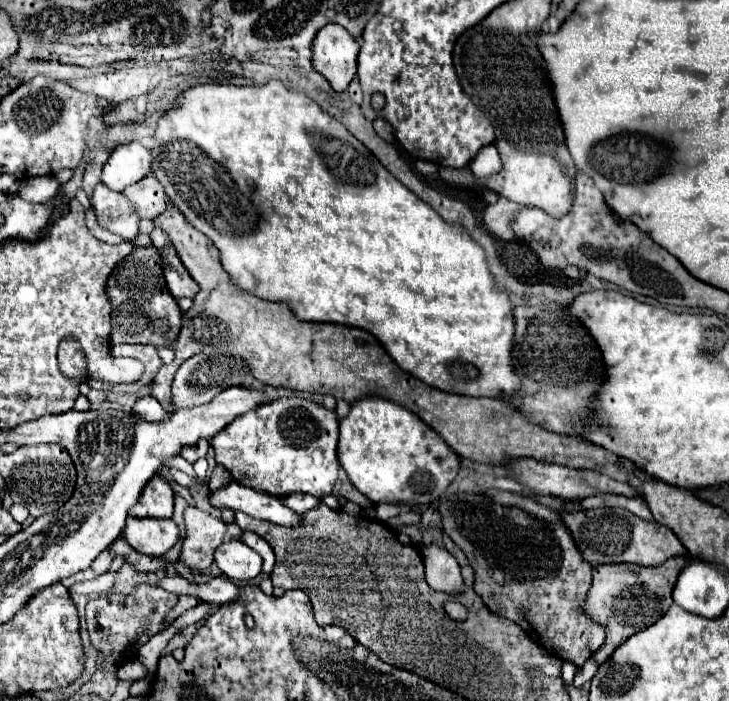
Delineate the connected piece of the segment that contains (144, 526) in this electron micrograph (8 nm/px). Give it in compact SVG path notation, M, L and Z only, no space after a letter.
M127 518L121 534L135 550L151 556L165 556L179 542L179 528L173 520Z

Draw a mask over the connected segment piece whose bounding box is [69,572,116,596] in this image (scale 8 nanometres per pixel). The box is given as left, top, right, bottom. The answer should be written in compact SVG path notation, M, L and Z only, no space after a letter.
M107 572L101 574L99 578L95 578L95 580L85 580L85 582L73 584L73 586L69 588L69 592L71 592L71 594L97 594L97 596L101 596L101 594L111 592L115 577L115 572Z

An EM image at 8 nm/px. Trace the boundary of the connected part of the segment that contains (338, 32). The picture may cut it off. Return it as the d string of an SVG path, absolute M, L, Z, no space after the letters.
M331 22L317 32L313 40L313 60L311 62L315 70L329 80L335 92L343 92L347 90L347 86L351 84L351 80L357 74L357 54L359 54L359 42L343 26Z

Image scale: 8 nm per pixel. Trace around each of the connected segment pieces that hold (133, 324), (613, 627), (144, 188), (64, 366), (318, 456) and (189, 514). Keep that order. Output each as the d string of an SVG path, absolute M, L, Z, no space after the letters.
M135 248L123 258L107 280L107 296L111 300L111 344L151 344L171 346L181 328L181 310L177 300L165 288L159 250Z
M675 556L663 562L661 566L639 566L639 564L601 564L593 570L593 584L585 600L585 616L595 620L605 628L605 644L595 652L595 664L603 664L613 650L623 644L635 632L645 630L655 624L673 604L671 592L677 580L677 574L687 564L687 558Z
M147 176L147 180L125 188L123 194L135 204L141 218L157 218L167 210L169 204L169 196L155 176Z
M63 340L59 344L59 368L71 378L83 378L83 356L75 340Z
M277 398L267 404L257 406L255 410L235 418L227 428L223 428L213 440L215 460L225 466L231 478L247 488L261 490L273 494L277 498L285 498L291 494L313 494L323 498L333 492L339 474L337 462L337 434L339 434L339 418L335 410L327 410L317 402L309 402L303 398Z
M189 506L185 510L187 536L181 550L181 564L189 570L207 570L213 564L213 554L221 544L237 540L242 533L236 523L225 523L211 514Z

